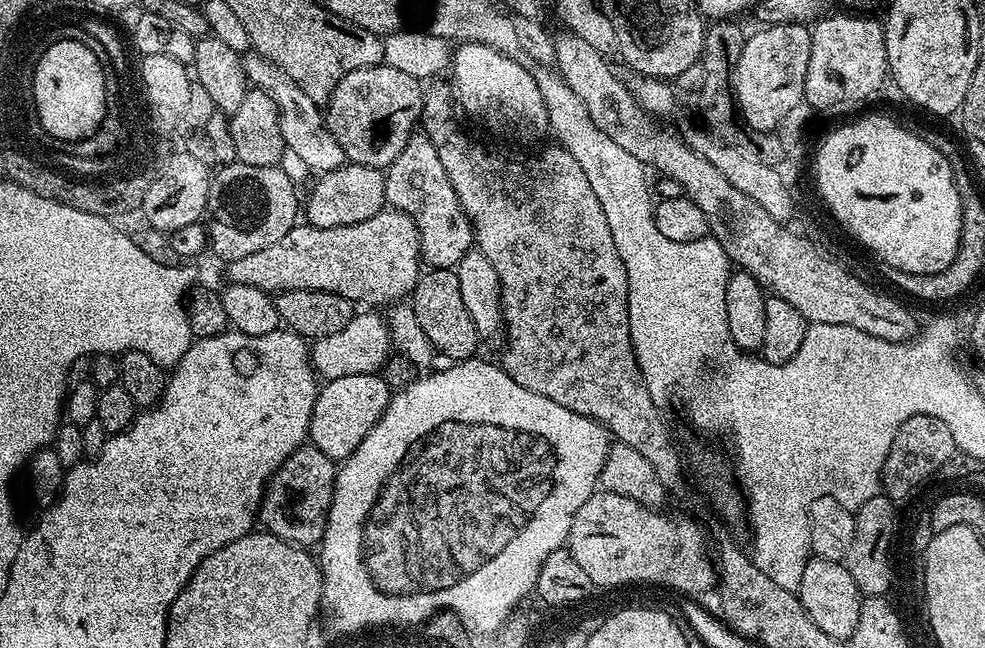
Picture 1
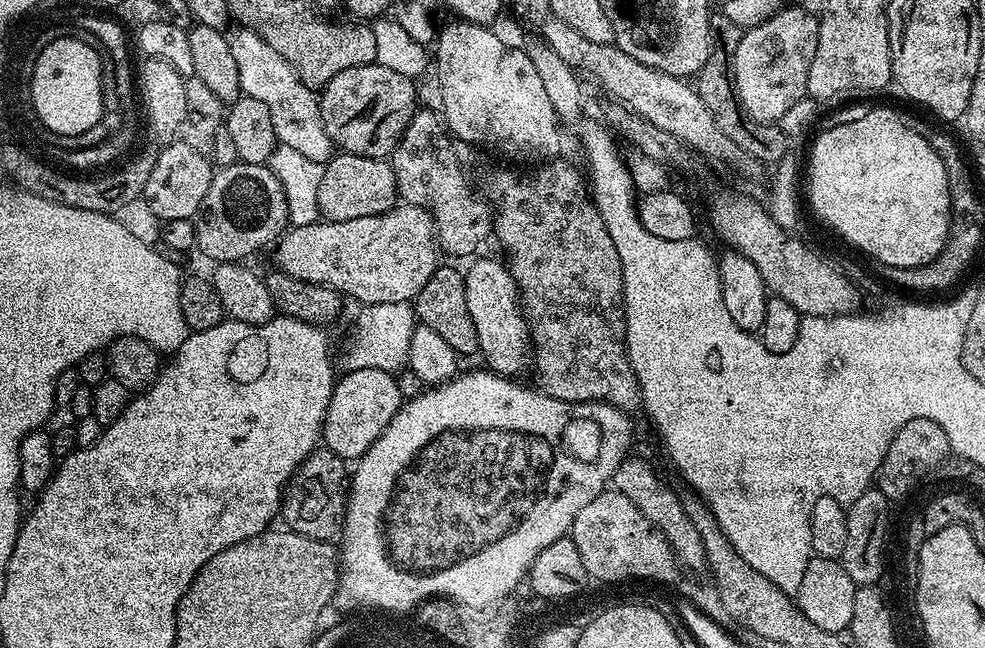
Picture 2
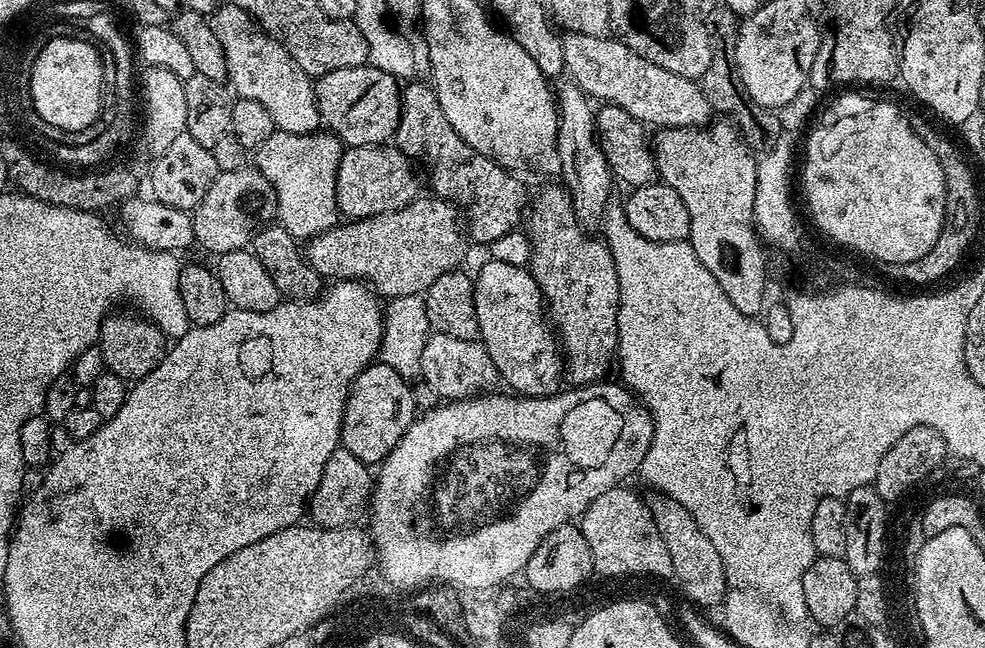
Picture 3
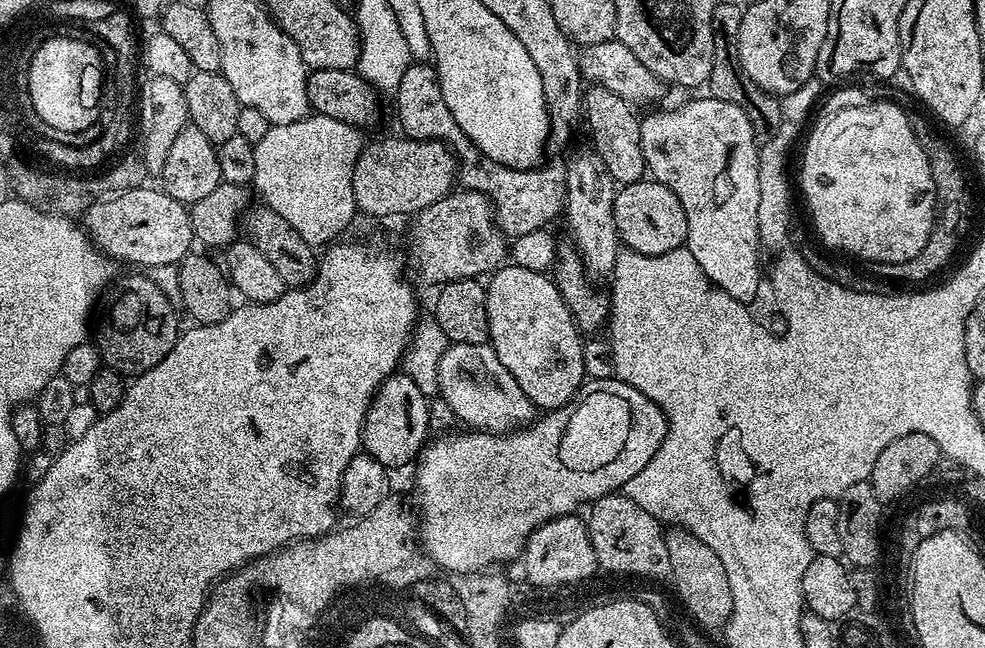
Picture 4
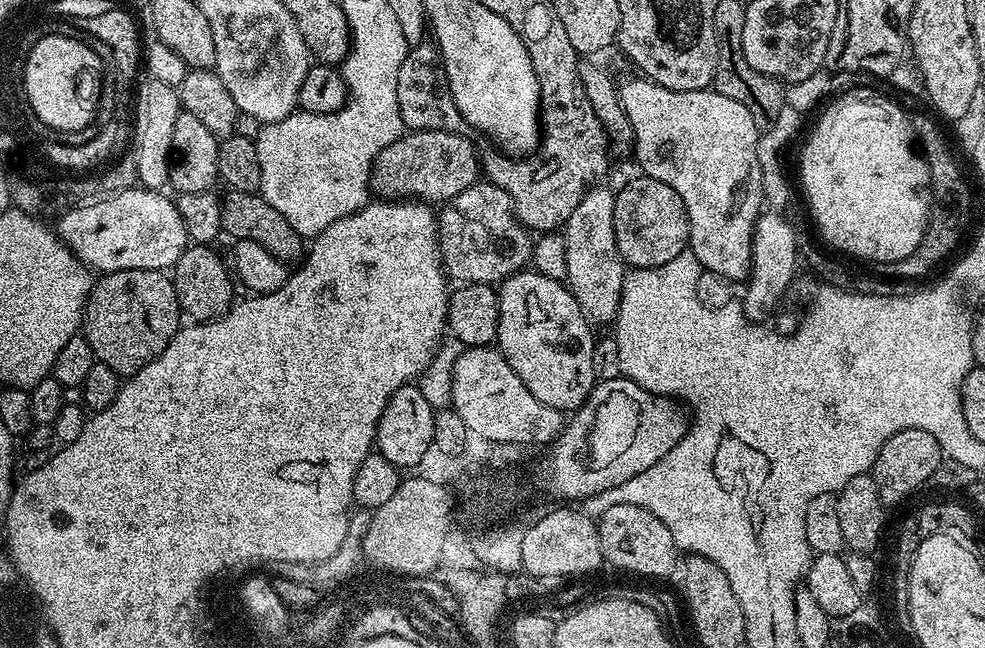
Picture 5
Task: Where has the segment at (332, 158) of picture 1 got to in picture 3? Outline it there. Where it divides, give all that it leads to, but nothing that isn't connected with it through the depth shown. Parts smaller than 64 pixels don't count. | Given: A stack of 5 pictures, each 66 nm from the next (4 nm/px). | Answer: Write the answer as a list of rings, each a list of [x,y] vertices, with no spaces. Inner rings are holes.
[[[224,2],[214,13],[214,27],[226,54],[227,83],[230,88],[232,84],[231,91],[236,91],[237,97],[262,102],[281,132],[307,136],[321,127],[313,77],[304,73],[302,66],[290,58],[273,36],[260,29],[253,16],[230,2]]]

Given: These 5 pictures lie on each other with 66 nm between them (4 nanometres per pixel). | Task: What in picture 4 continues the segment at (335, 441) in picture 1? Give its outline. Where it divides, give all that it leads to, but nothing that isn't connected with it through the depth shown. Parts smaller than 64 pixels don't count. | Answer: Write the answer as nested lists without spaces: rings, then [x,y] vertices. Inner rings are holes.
[[[397,370],[384,379],[368,413],[364,419],[364,429],[360,435],[360,443],[365,444],[372,452],[383,460],[384,468],[401,468],[411,465],[414,457],[424,447],[429,439],[428,433],[428,404],[429,397],[414,386],[414,382],[403,371]]]

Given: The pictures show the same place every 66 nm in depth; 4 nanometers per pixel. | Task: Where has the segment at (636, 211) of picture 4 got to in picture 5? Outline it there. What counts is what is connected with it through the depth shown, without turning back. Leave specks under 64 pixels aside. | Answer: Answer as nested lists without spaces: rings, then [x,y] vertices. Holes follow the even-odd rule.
[[[640,174],[637,180],[632,180],[624,189],[615,193],[614,200],[614,234],[617,238],[617,248],[625,265],[632,268],[663,269],[671,260],[679,258],[688,248],[688,215],[682,198],[670,190],[666,182],[658,182],[654,178]]]

